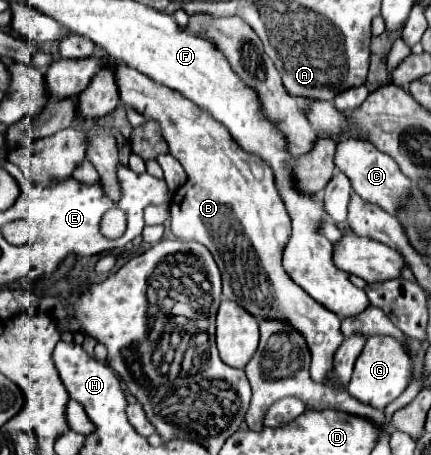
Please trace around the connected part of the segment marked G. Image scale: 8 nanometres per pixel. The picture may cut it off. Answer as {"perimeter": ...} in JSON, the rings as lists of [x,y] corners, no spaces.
{"perimeter":[[[371,336],[367,338],[365,348],[355,362],[351,382],[347,384],[347,392],[359,402],[383,410],[407,388],[407,384],[411,382],[411,372],[413,372],[411,356],[403,348],[403,344],[399,344],[389,336]]]}

